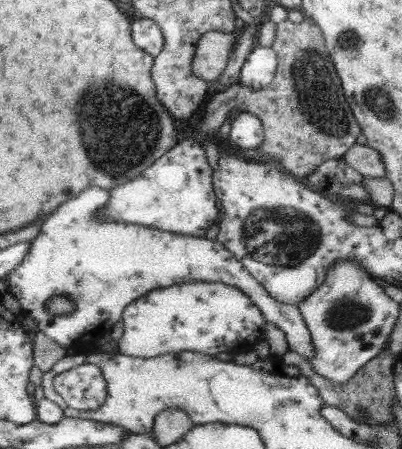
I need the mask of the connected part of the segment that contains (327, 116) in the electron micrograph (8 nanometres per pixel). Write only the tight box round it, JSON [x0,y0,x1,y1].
[195,19,362,179]

